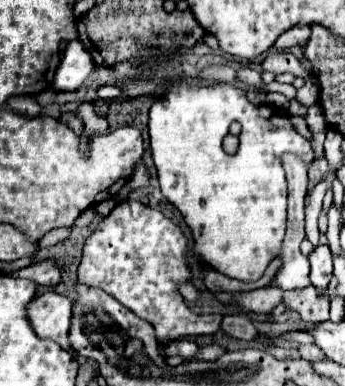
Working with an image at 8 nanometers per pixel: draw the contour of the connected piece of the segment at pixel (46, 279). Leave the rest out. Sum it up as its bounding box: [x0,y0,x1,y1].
[16,259,62,287]

